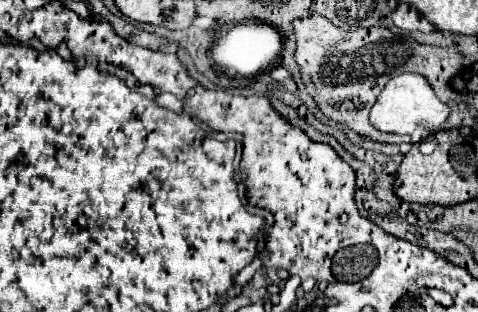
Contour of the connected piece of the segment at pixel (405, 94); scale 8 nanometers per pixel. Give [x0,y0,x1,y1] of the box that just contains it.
[369,74,449,134]

